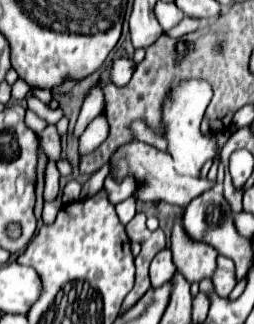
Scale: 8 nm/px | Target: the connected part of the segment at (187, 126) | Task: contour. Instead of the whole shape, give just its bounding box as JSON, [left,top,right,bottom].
[164,81,218,177]

